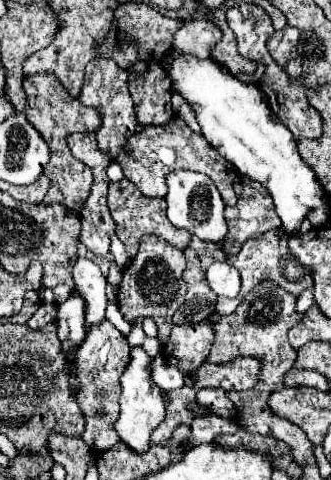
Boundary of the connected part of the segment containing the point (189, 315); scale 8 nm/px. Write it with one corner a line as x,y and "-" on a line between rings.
186,249
186,271
184,271
184,281
188,285
186,301
184,305
174,313
174,325
196,325
204,321
208,315
214,313
216,307
216,295
206,283
206,275
200,267
198,255
194,249

